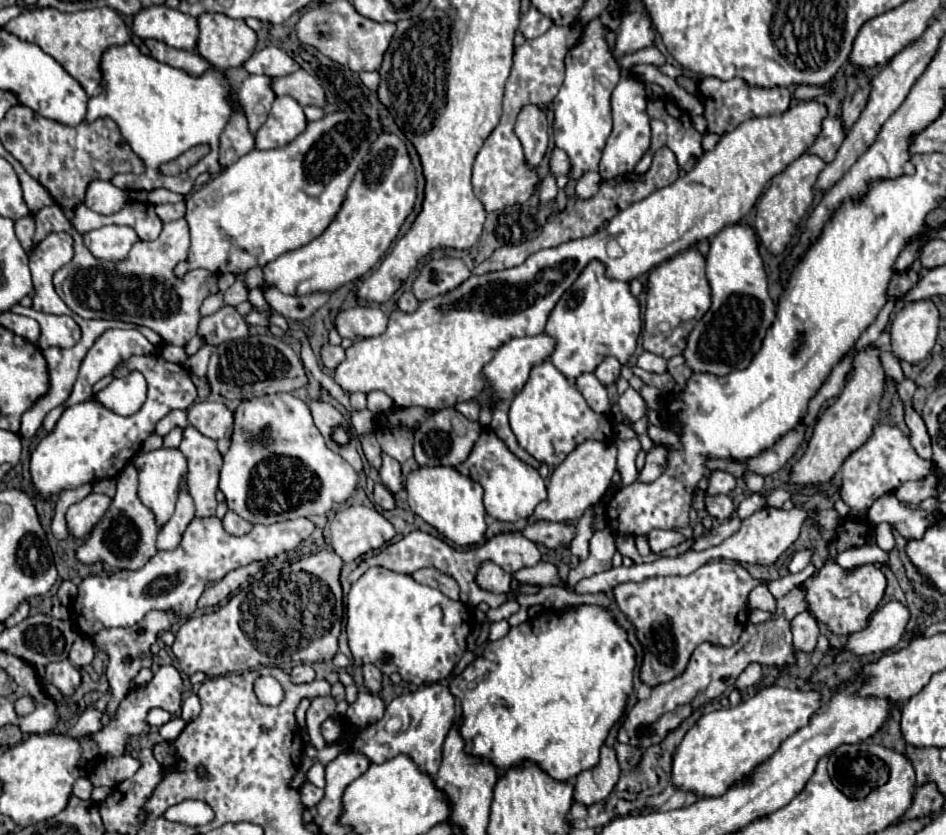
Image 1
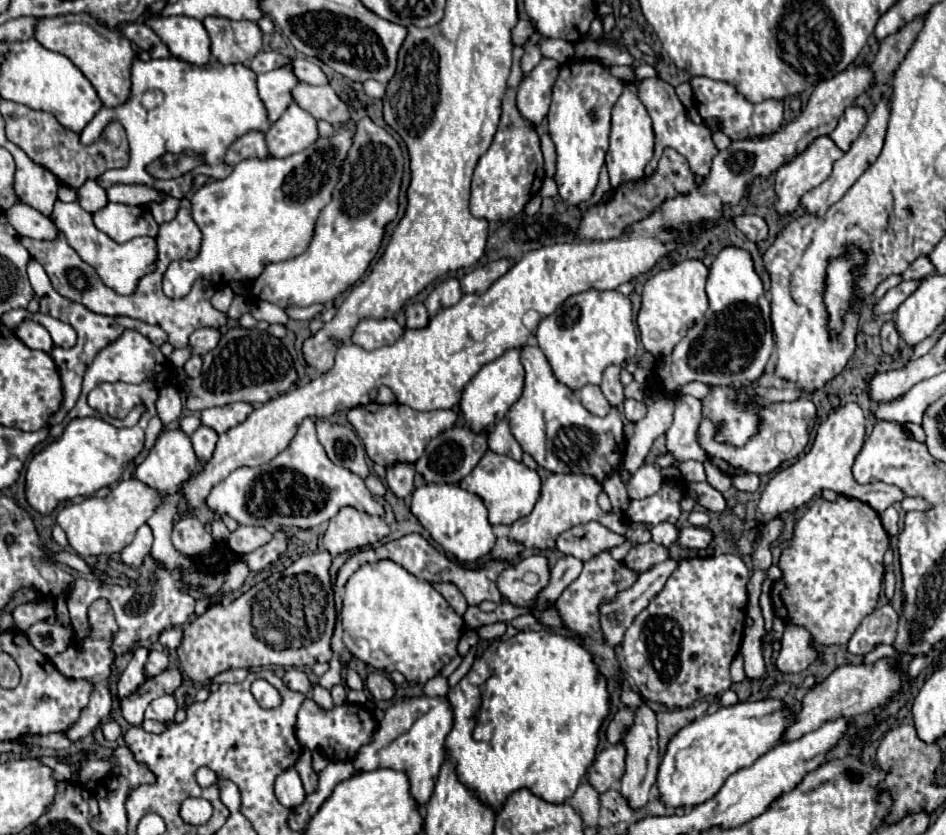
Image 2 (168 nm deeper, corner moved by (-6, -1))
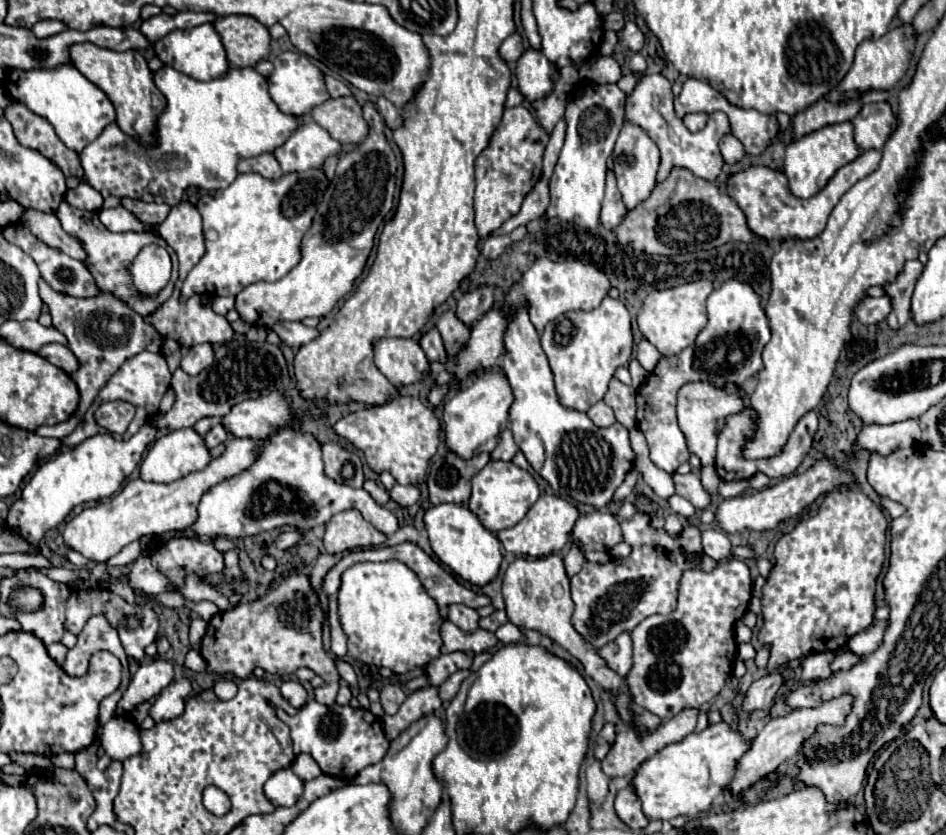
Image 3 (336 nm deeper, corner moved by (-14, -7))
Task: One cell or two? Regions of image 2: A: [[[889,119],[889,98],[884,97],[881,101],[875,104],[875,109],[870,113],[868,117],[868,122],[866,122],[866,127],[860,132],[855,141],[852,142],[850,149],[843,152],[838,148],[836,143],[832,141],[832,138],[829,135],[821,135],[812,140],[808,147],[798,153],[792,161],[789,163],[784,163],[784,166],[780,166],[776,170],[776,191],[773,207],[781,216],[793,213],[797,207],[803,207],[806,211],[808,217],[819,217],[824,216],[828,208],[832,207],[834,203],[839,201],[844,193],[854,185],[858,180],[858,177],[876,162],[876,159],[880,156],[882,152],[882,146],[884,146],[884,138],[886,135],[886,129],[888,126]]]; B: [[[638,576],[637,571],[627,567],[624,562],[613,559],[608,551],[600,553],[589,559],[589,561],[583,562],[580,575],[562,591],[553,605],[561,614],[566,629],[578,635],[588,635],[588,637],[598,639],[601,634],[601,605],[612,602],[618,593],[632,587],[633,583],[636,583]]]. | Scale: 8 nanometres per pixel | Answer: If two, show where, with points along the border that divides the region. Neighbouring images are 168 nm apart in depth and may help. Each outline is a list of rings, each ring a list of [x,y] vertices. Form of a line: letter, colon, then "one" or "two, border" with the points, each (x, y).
A: two, border (844, 152), (833, 164), (827, 177), (816, 186), (810, 188), (799, 199), (799, 206)
B: one

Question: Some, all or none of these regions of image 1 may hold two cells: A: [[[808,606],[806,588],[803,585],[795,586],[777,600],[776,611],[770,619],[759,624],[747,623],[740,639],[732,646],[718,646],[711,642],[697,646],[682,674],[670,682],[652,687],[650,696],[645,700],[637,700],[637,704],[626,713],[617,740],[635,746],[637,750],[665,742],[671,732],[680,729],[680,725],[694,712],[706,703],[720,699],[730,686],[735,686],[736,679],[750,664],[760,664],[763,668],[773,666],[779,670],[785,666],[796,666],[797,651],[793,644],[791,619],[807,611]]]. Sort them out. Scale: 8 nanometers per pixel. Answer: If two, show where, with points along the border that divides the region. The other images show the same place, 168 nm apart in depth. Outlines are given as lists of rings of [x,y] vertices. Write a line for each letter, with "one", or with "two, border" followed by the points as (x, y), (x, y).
A: one

